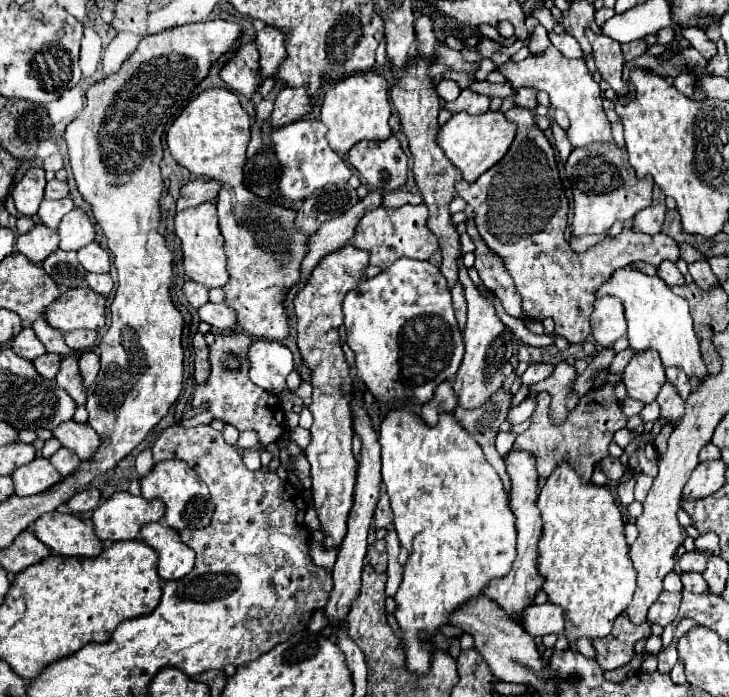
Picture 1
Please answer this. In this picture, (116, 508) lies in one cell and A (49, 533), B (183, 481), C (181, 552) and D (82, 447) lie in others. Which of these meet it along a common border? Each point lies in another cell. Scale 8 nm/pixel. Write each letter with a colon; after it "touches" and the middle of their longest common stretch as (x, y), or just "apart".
A: touches (95, 533)
B: touches (159, 500)
C: touches (146, 524)
D: apart

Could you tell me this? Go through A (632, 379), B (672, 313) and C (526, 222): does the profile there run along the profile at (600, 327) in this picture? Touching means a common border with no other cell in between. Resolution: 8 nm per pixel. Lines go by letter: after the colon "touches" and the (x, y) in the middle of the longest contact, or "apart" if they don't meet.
A: apart
B: touches (622, 305)
C: touches (589, 319)

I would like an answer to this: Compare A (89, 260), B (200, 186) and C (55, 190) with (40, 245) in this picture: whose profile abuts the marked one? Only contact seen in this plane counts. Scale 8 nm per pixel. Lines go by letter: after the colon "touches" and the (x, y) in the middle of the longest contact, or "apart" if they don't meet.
A: apart
B: apart
C: apart

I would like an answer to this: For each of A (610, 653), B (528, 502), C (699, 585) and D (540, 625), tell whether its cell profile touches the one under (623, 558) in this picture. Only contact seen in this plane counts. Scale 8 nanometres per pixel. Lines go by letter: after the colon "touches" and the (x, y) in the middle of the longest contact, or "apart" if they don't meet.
A: touches (611, 627)
B: touches (540, 538)
C: apart
D: touches (563, 614)

